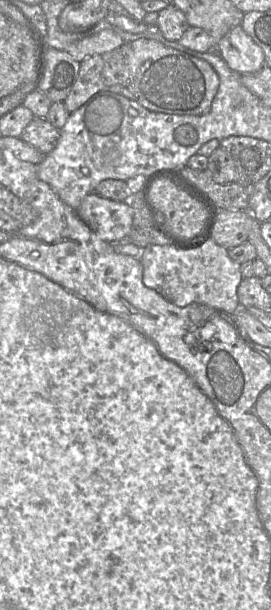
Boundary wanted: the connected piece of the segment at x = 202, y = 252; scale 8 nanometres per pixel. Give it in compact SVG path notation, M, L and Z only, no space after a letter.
M213 238L196 249L182 250L168 245L148 245L141 250L140 261L143 266L143 283L163 296L169 302L179 307L192 303L201 303L227 313L236 313L240 307L237 289L243 276L241 264L231 259L228 249L218 245Z

